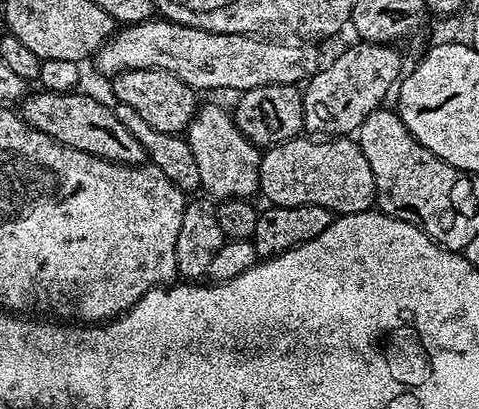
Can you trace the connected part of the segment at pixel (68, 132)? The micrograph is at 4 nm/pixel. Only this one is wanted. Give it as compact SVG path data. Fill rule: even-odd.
M43 88L37 91L37 94L25 94L18 106L18 113L27 126L50 136L58 144L98 156L107 162L116 162L120 166L145 165L146 155L142 144L138 144L138 140L122 125L122 120L118 120L111 105L107 106L81 92L59 94Z

